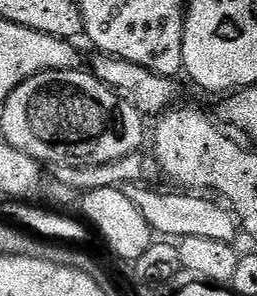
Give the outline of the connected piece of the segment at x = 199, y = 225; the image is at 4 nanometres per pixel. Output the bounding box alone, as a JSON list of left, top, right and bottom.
[125,182,239,244]

